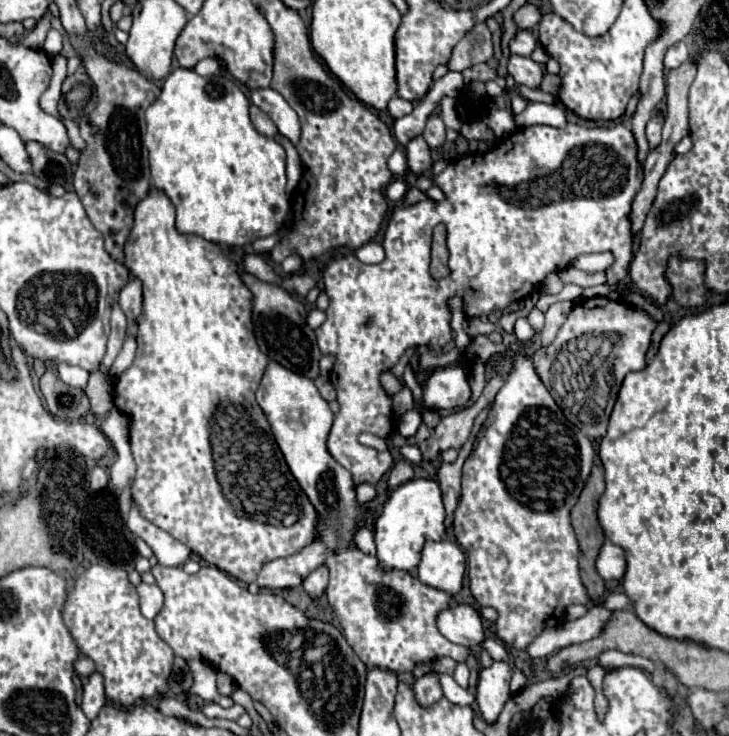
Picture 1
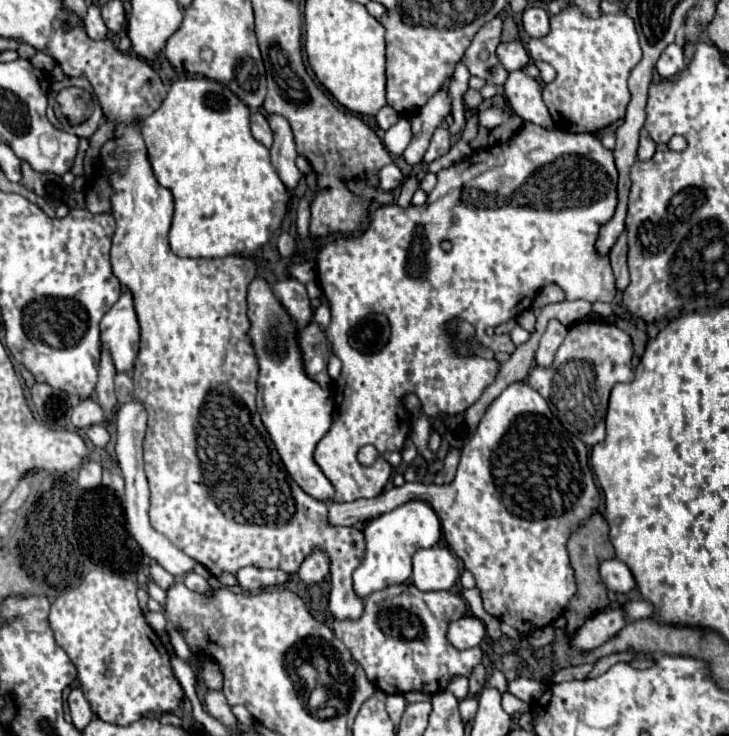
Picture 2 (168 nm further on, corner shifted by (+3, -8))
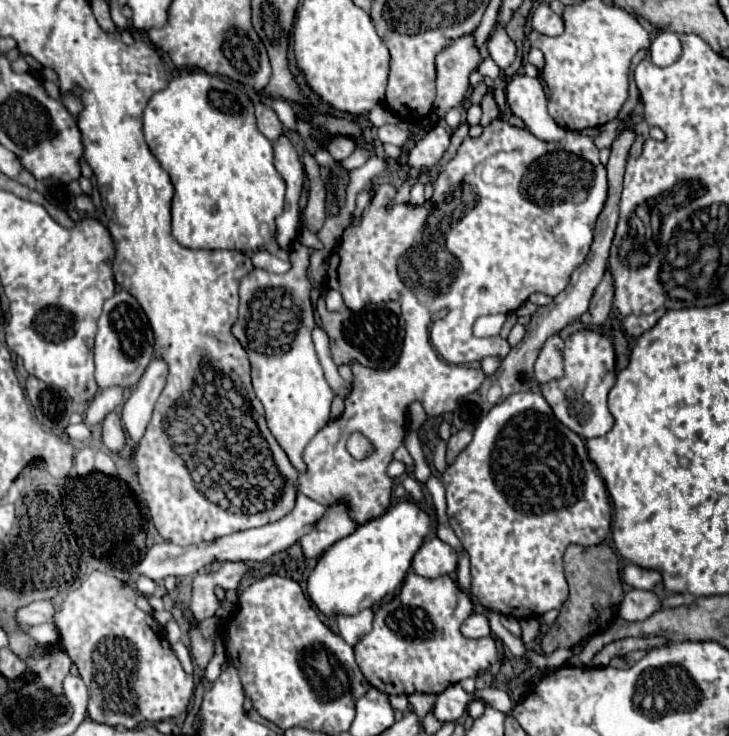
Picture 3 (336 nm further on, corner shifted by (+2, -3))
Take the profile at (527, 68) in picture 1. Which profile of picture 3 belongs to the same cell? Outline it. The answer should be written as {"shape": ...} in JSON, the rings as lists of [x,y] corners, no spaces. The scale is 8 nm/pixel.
{"shape":[[[516,73],[506,83],[506,101],[510,111],[520,117],[530,133],[544,141],[558,141],[564,137],[564,129],[554,123],[546,109],[546,93],[538,79],[524,73]]]}

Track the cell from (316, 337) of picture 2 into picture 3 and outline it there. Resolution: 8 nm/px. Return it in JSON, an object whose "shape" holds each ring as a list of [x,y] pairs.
{"shape":[[[394,301],[382,303],[380,307],[364,307],[358,313],[348,309],[338,313],[320,309],[320,323],[330,337],[330,353],[336,365],[358,361],[370,369],[388,369],[398,361],[404,339],[404,317],[400,305]]]}

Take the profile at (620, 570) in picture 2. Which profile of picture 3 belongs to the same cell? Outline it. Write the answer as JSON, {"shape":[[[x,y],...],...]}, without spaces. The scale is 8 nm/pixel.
{"shape":[[[628,563],[622,571],[622,579],[628,587],[634,587],[634,589],[654,589],[654,585],[660,583],[660,573]]]}

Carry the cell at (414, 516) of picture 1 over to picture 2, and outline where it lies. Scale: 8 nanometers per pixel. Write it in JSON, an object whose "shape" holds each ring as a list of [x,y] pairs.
{"shape":[[[411,500],[391,512],[367,522],[363,528],[365,554],[353,572],[353,590],[365,600],[369,594],[393,584],[403,584],[411,576],[411,558],[421,548],[431,548],[441,536],[441,524],[433,508],[421,500]]]}

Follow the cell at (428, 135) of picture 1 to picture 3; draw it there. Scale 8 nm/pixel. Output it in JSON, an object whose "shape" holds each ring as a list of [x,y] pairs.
{"shape":[[[438,123],[414,145],[414,149],[408,155],[408,165],[416,169],[430,167],[440,161],[448,145],[450,145],[450,133],[444,129],[442,123]]]}

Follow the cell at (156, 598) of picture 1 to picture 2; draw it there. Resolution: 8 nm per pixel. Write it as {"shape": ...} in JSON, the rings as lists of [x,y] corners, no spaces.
{"shape":[[[149,612],[147,616],[147,622],[149,622],[149,626],[159,634],[159,636],[163,636],[165,634],[165,616],[163,616],[163,612]]]}

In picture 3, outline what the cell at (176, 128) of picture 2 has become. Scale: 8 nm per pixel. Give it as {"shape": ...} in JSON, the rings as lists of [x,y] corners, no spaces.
{"shape":[[[192,71],[192,73],[182,73],[178,77],[174,77],[166,89],[158,91],[146,111],[144,111],[144,137],[146,137],[146,143],[150,147],[150,151],[156,155],[156,159],[160,161],[162,169],[170,175],[172,179],[172,185],[174,185],[174,201],[172,201],[172,235],[176,237],[176,241],[182,245],[182,247],[188,247],[188,249],[236,249],[236,251],[242,251],[242,253],[254,253],[258,251],[260,247],[264,247],[266,243],[270,243],[276,235],[276,217],[282,213],[282,207],[284,207],[284,179],[278,175],[278,171],[274,169],[272,165],[272,143],[258,131],[258,127],[254,129],[254,105],[252,101],[242,93],[238,91],[232,83],[224,81],[222,77],[216,77],[216,75],[208,75],[204,71]]]}

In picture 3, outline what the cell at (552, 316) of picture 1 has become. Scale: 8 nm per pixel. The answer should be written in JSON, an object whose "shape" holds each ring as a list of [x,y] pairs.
{"shape":[[[552,335],[550,339],[546,339],[534,367],[538,383],[546,383],[562,377],[562,347],[564,341],[560,339],[560,335]]]}

